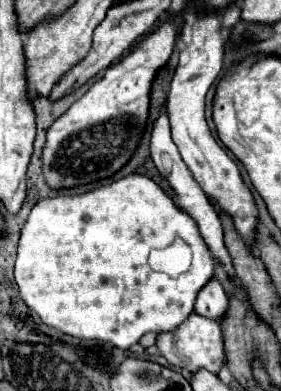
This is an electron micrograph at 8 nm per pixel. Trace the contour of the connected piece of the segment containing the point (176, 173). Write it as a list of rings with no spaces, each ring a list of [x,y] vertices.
[[[167,106],[161,108],[159,112],[159,118],[155,120],[153,124],[153,132],[151,132],[151,144],[149,144],[149,150],[151,150],[151,158],[159,170],[159,174],[163,178],[167,178],[169,186],[175,190],[175,204],[179,204],[179,208],[183,208],[183,212],[187,212],[191,218],[195,218],[197,226],[199,226],[199,232],[203,236],[203,240],[207,242],[211,254],[227,268],[227,272],[231,272],[231,276],[235,276],[233,272],[233,266],[231,266],[231,258],[227,254],[227,248],[223,244],[223,228],[221,228],[221,220],[215,212],[215,208],[211,208],[207,196],[203,194],[203,190],[199,188],[199,184],[191,178],[191,172],[187,168],[187,164],[183,162],[181,154],[179,154],[179,148],[175,146],[173,138],[171,138],[171,126],[169,126],[169,116],[167,116]]]

